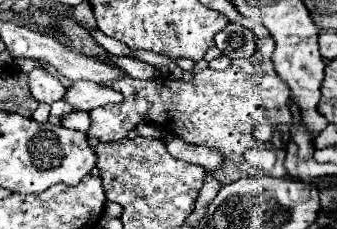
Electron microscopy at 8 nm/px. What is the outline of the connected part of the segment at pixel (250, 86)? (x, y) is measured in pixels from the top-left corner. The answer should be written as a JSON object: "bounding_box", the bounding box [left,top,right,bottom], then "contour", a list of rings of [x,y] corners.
{"bounding_box":[88,38,290,186],"contour":[[[272,38],[258,40],[256,52],[250,58],[234,60],[226,72],[206,68],[194,74],[192,82],[178,82],[172,78],[134,80],[130,76],[122,76],[118,82],[110,84],[110,88],[122,92],[124,100],[120,104],[108,104],[92,110],[92,126],[88,136],[94,136],[102,142],[122,140],[130,130],[136,128],[138,122],[148,118],[166,132],[180,136],[184,142],[218,150],[224,156],[224,162],[211,174],[221,186],[245,176],[253,176],[250,174],[258,171],[258,174],[268,174],[276,162],[275,150],[265,148],[254,138],[254,128],[260,124],[260,120],[288,122],[286,104],[290,98],[286,84],[274,72],[272,52]]]}

